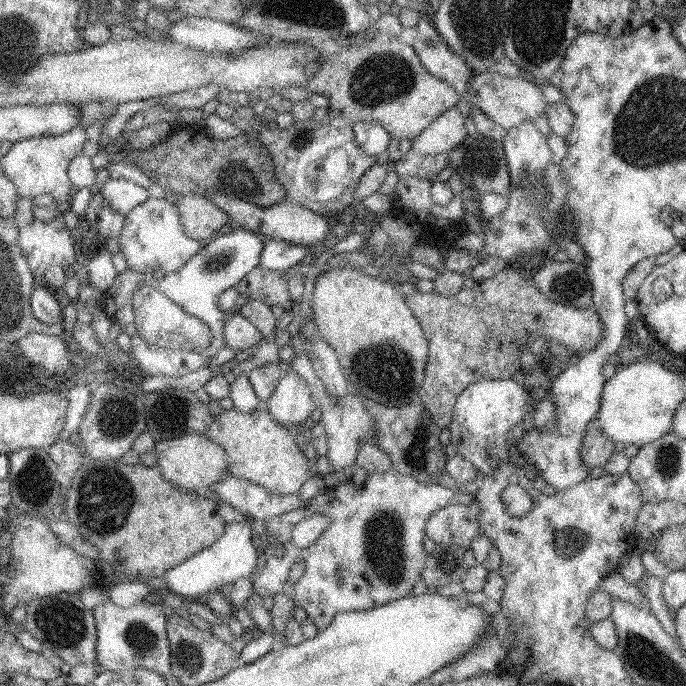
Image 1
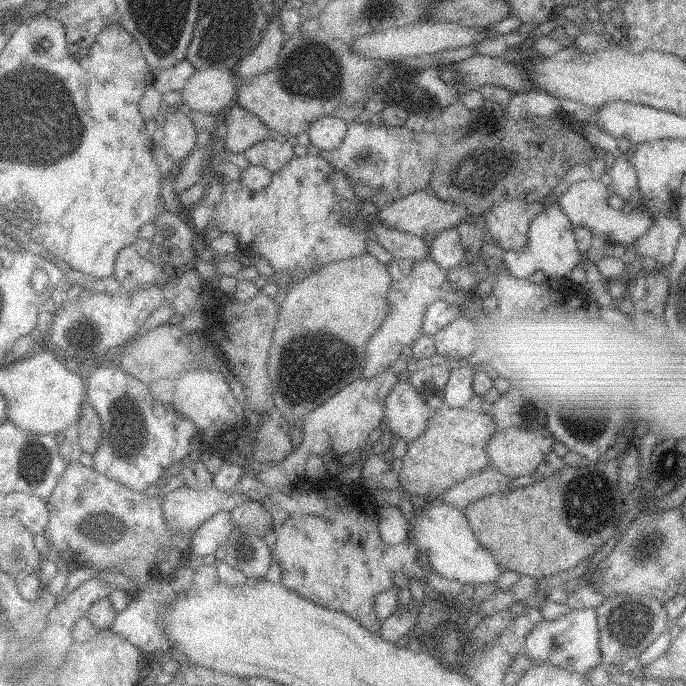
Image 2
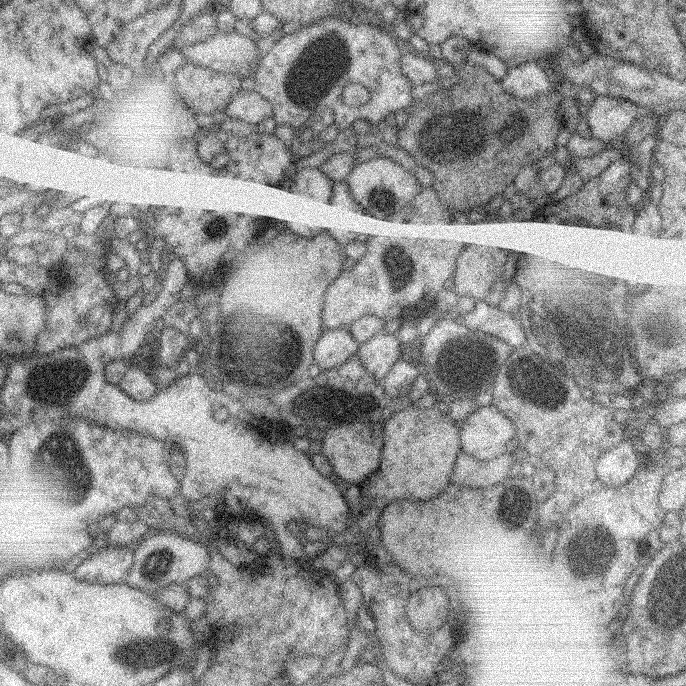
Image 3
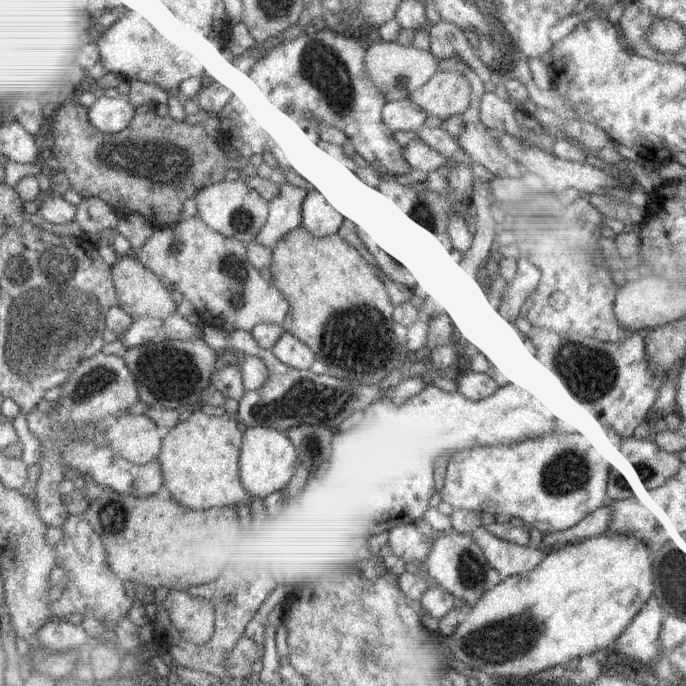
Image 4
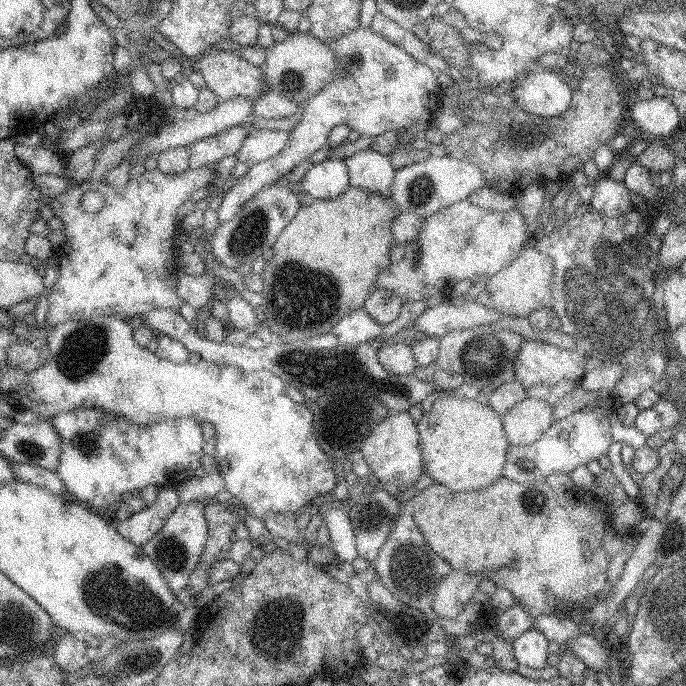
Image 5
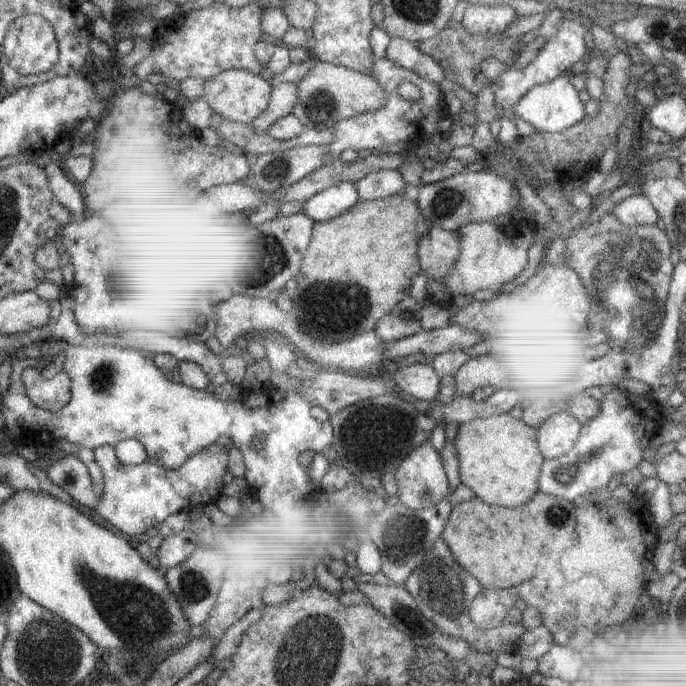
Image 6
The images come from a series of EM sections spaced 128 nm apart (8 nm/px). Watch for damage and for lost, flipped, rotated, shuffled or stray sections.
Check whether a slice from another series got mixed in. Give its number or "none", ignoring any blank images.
none

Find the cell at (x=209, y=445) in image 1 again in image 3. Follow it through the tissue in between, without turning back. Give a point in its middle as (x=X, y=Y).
(x=487, y=432)

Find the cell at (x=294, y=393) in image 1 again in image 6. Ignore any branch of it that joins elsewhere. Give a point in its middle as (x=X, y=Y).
(x=422, y=482)

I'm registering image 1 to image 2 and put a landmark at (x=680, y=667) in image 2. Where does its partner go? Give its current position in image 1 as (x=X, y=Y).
(x=12, y=667)

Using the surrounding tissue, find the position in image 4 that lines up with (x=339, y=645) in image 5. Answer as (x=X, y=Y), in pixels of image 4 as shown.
(x=303, y=674)

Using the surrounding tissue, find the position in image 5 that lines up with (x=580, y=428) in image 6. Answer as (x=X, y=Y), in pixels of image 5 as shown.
(x=554, y=416)

